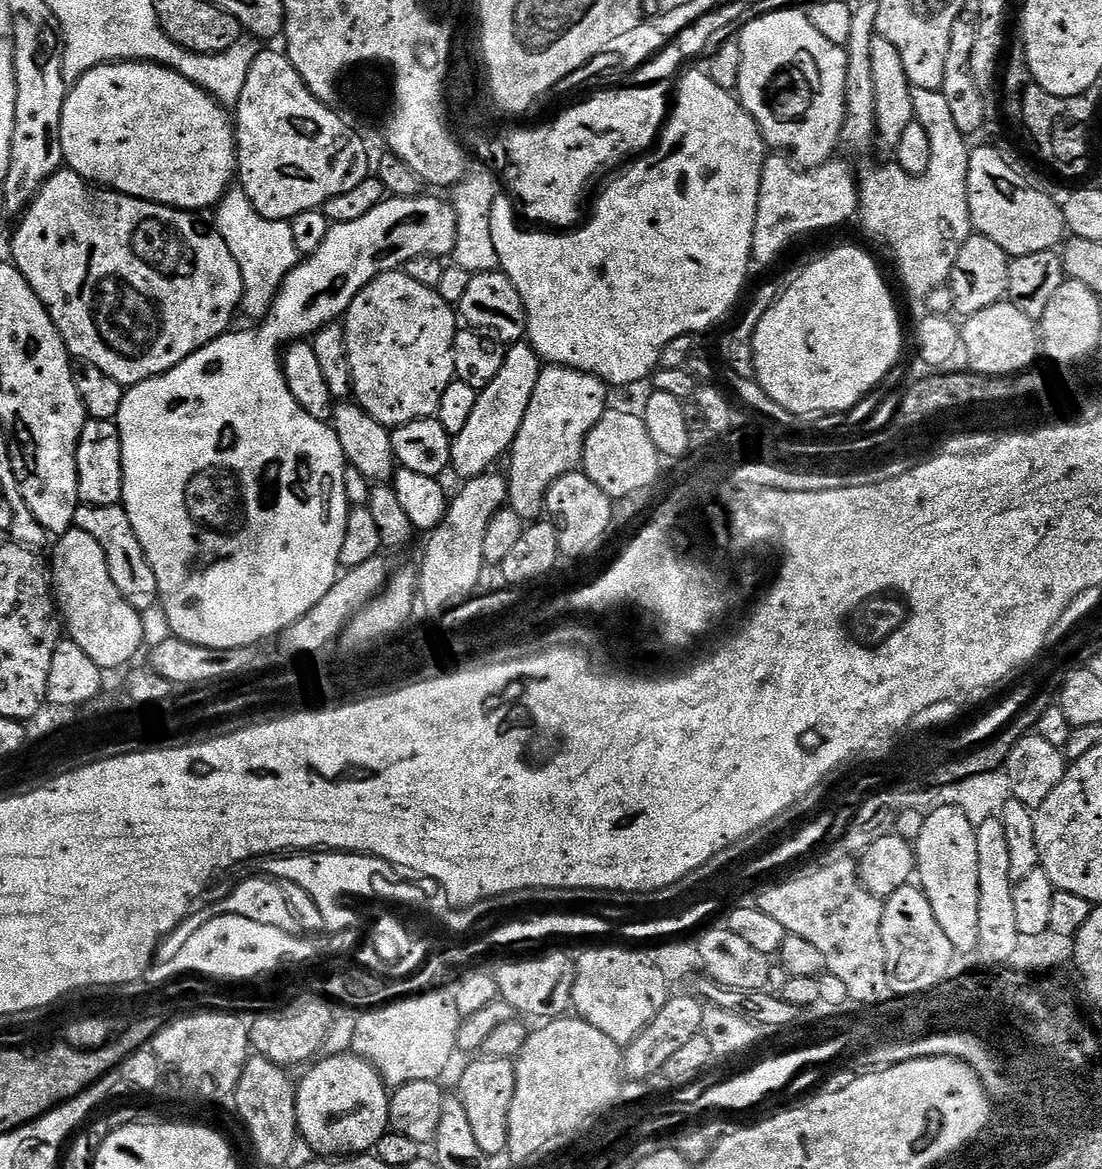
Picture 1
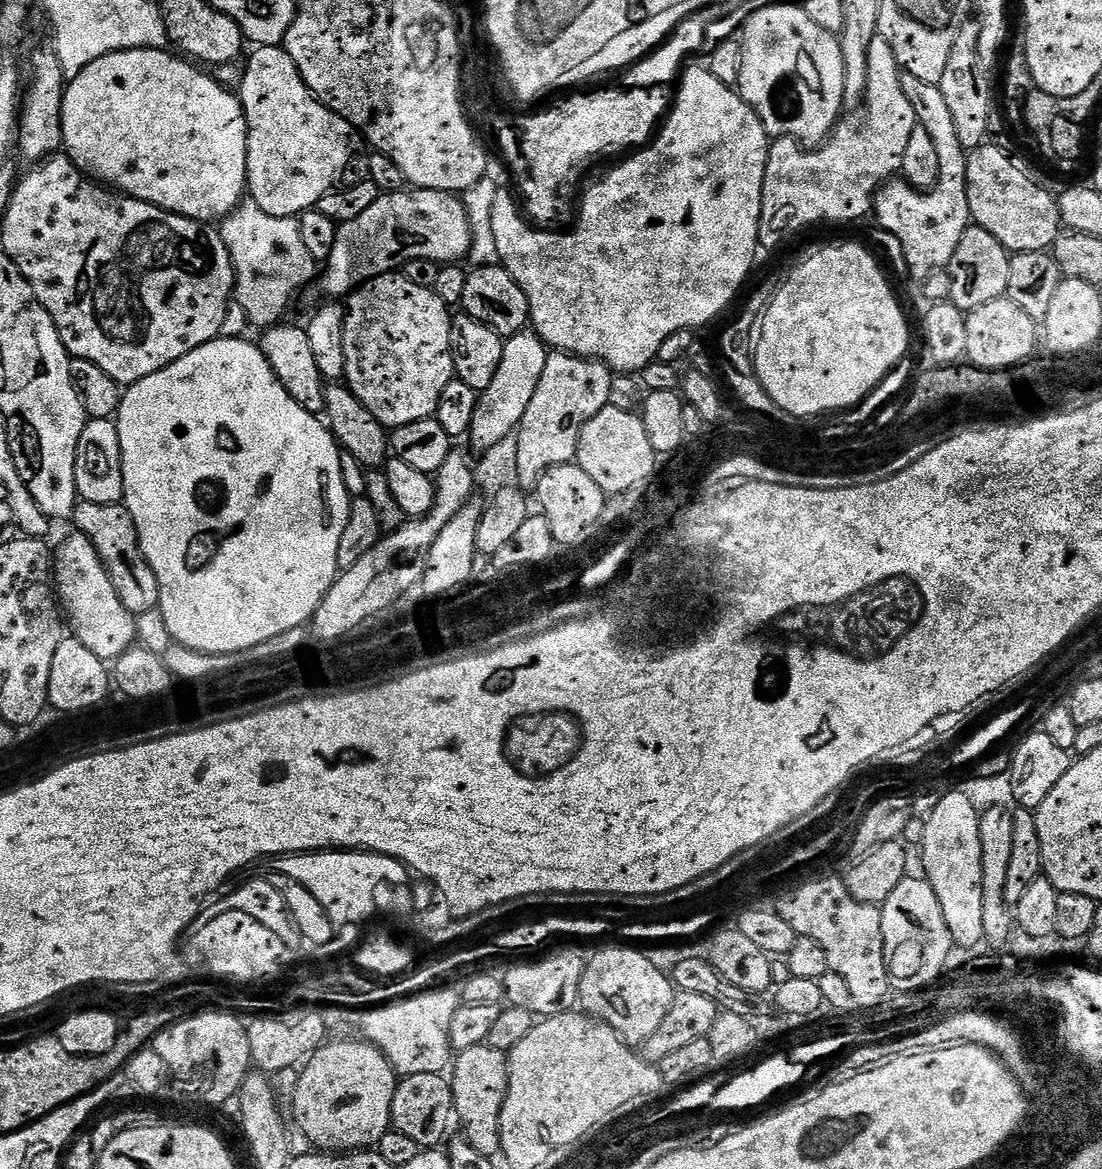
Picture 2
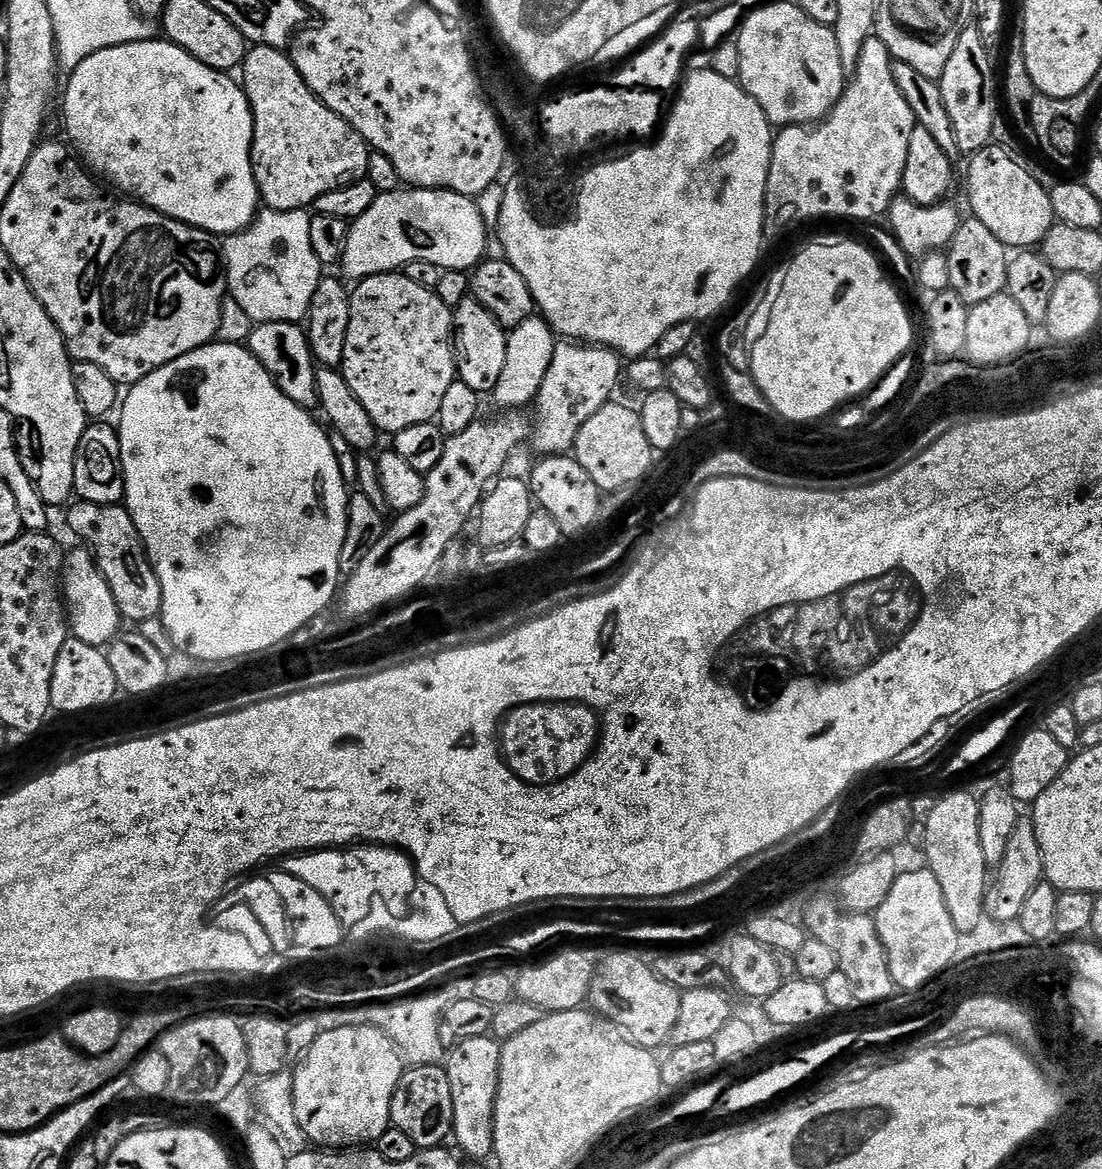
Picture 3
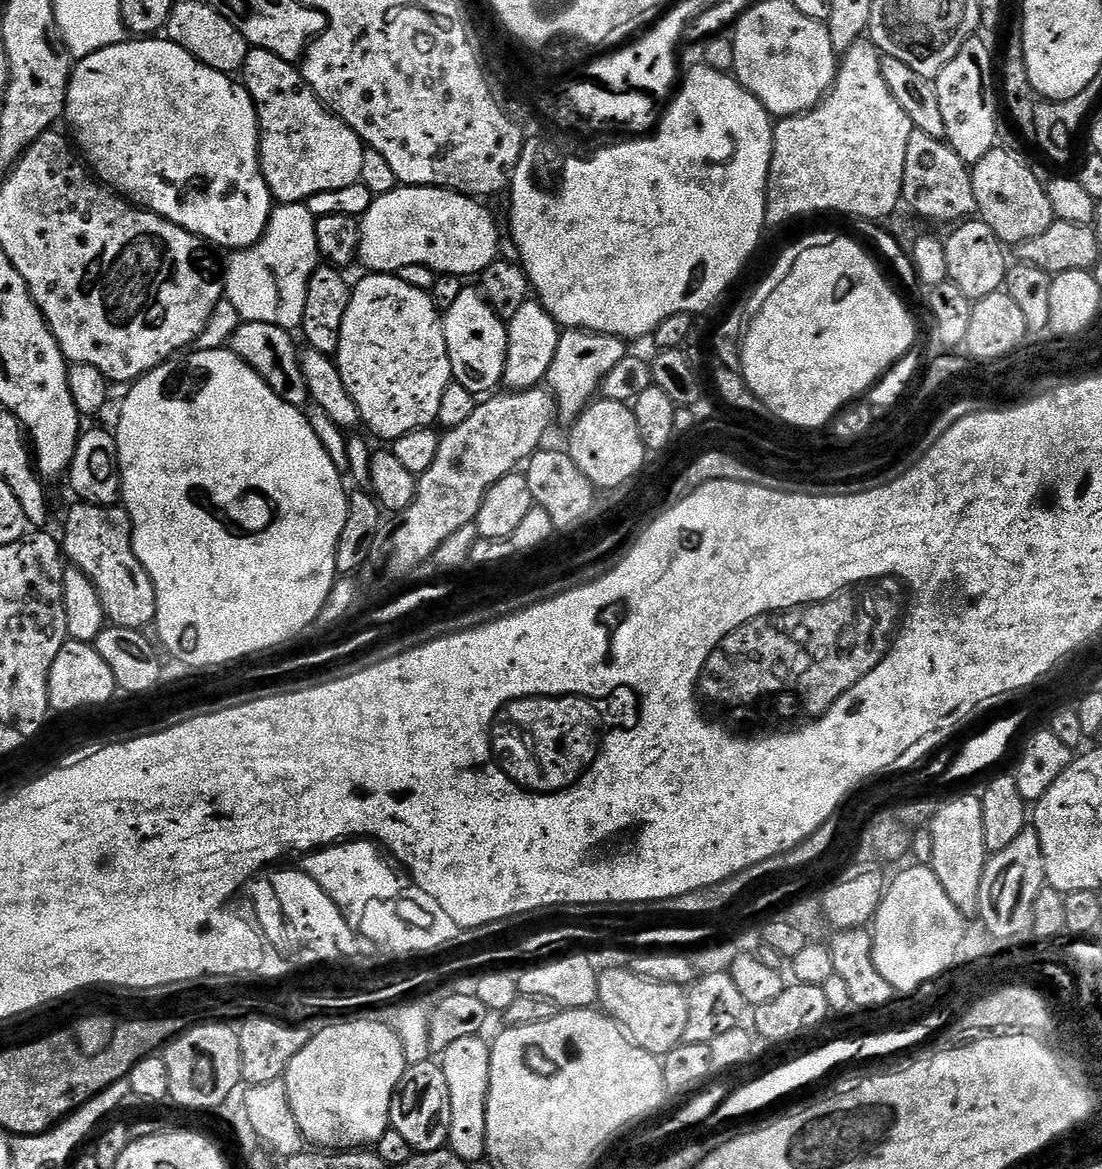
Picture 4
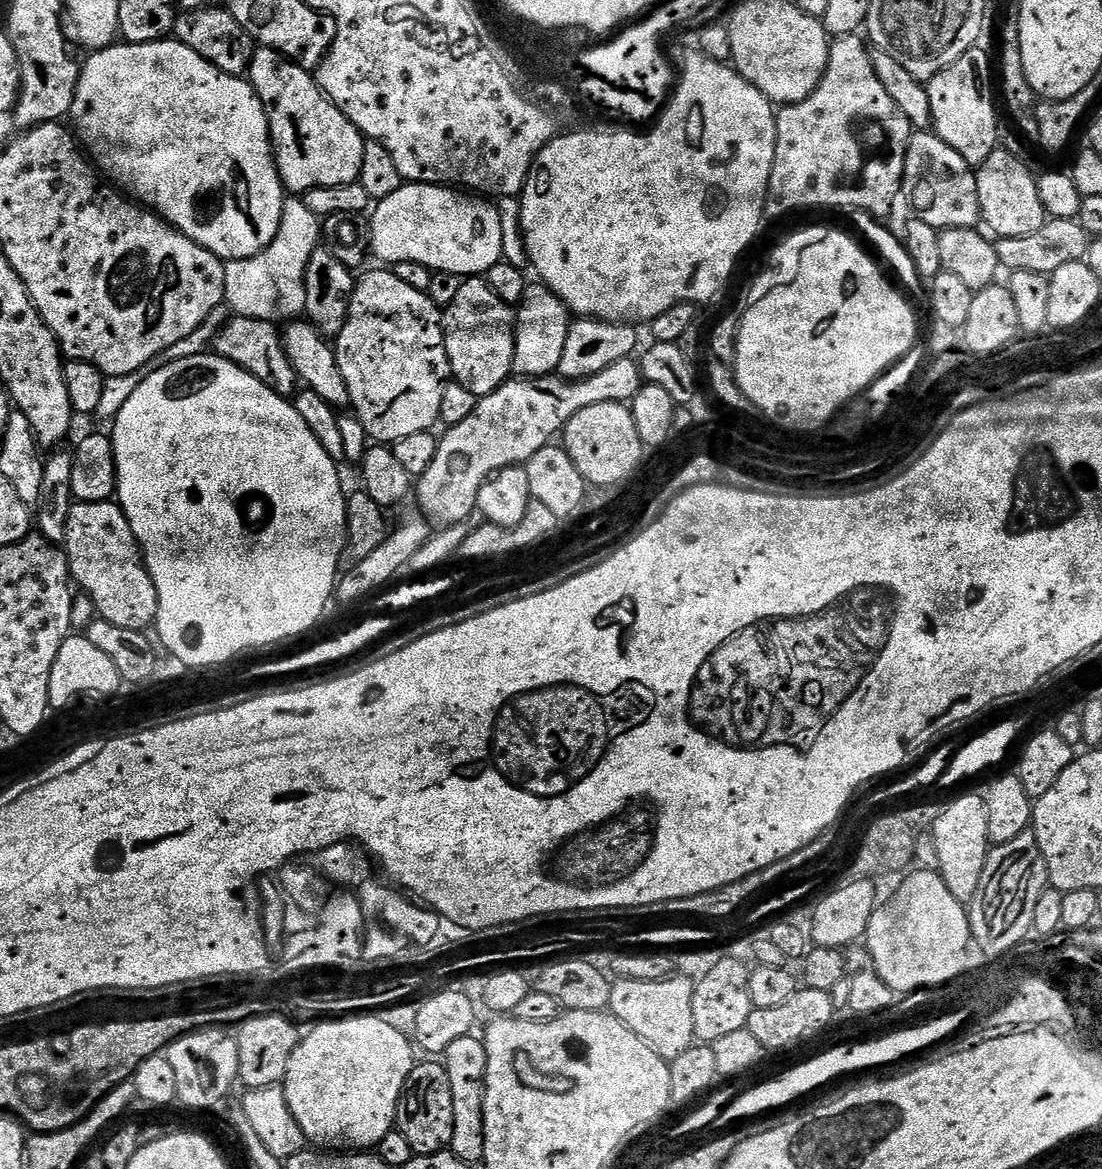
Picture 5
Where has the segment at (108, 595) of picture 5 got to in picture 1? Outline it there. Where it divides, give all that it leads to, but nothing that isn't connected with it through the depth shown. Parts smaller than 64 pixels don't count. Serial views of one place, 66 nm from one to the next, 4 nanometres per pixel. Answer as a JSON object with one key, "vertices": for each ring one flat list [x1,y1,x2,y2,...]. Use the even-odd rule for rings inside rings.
{"vertices":[[80,503,74,514,74,525,86,531,99,546,102,546,110,576,121,591,122,598,130,606,143,613,159,601,158,578,154,578,154,570,146,558,146,550,142,550,142,542,138,542,138,534,134,534,134,525,130,523,130,514,126,514,123,506,94,506]]}

